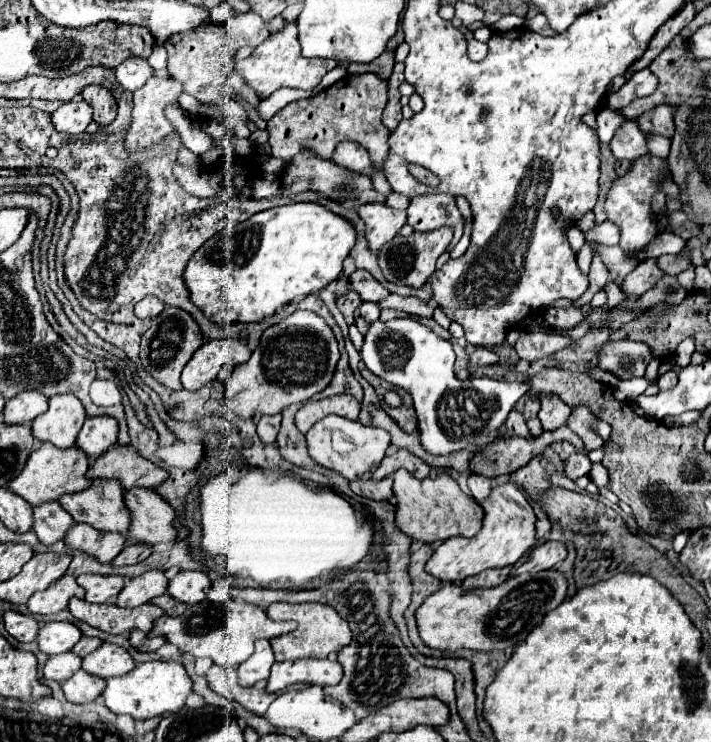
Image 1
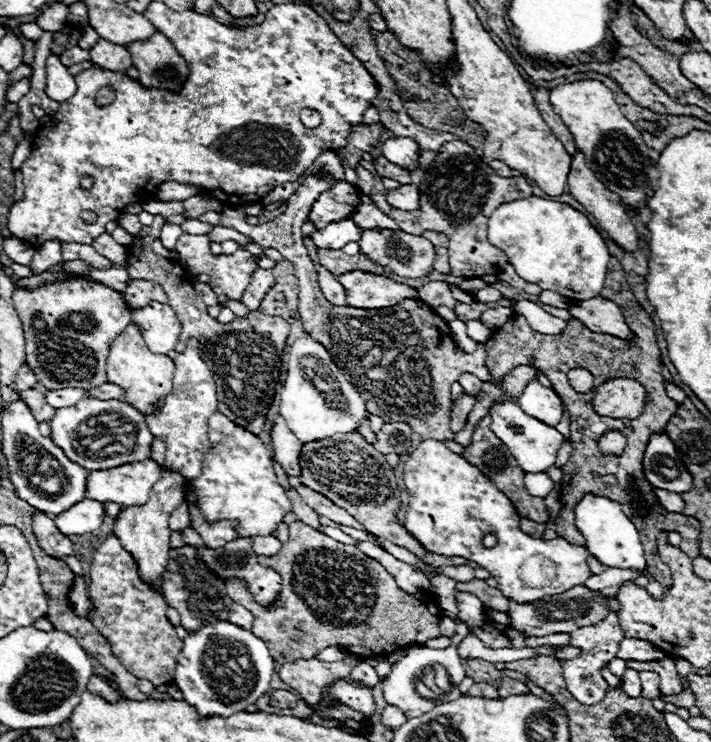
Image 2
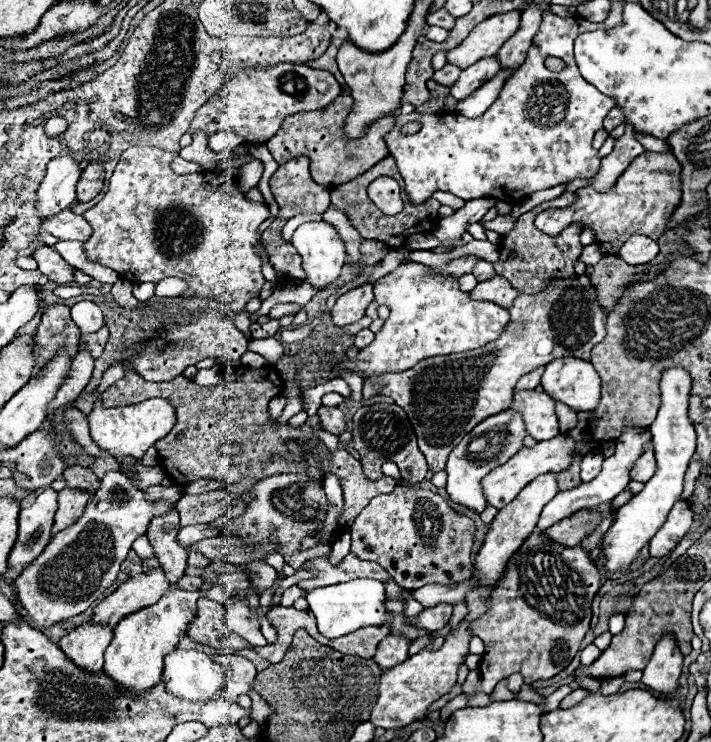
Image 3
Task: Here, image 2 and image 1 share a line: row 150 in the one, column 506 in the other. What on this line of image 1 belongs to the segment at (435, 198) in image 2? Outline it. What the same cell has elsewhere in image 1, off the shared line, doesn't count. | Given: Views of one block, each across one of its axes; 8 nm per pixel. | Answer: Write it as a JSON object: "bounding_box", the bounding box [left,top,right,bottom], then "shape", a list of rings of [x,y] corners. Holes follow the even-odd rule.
{"bounding_box":[470,426,584,478],"shape":[[[564,426],[564,428],[556,430],[556,432],[544,432],[544,434],[540,434],[540,436],[534,438],[534,440],[526,440],[526,438],[498,438],[498,440],[492,440],[490,444],[482,446],[482,448],[472,456],[472,460],[470,460],[470,470],[472,470],[474,474],[484,476],[484,478],[510,476],[510,474],[516,472],[518,468],[526,466],[534,456],[540,456],[540,454],[546,450],[546,446],[550,446],[550,444],[554,444],[554,442],[560,442],[560,440],[568,440],[568,442],[574,444],[574,448],[576,448],[578,452],[584,452],[582,440],[580,440],[570,428]]]}

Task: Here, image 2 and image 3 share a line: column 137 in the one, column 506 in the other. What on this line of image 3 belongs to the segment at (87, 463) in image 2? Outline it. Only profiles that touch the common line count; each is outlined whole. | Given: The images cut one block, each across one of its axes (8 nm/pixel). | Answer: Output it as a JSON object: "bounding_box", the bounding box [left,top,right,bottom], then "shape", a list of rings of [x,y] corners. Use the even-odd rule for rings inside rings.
{"bounding_box":[446,408,528,512],"shape":[[[512,408],[498,412],[496,416],[488,416],[482,420],[472,432],[468,432],[460,444],[450,452],[446,472],[448,472],[448,484],[446,490],[450,494],[452,502],[458,502],[462,506],[468,506],[476,512],[482,512],[486,508],[486,498],[482,494],[480,480],[496,466],[502,466],[510,456],[520,452],[524,448],[524,438],[528,436],[526,424],[522,420],[520,412],[514,412]]]}

